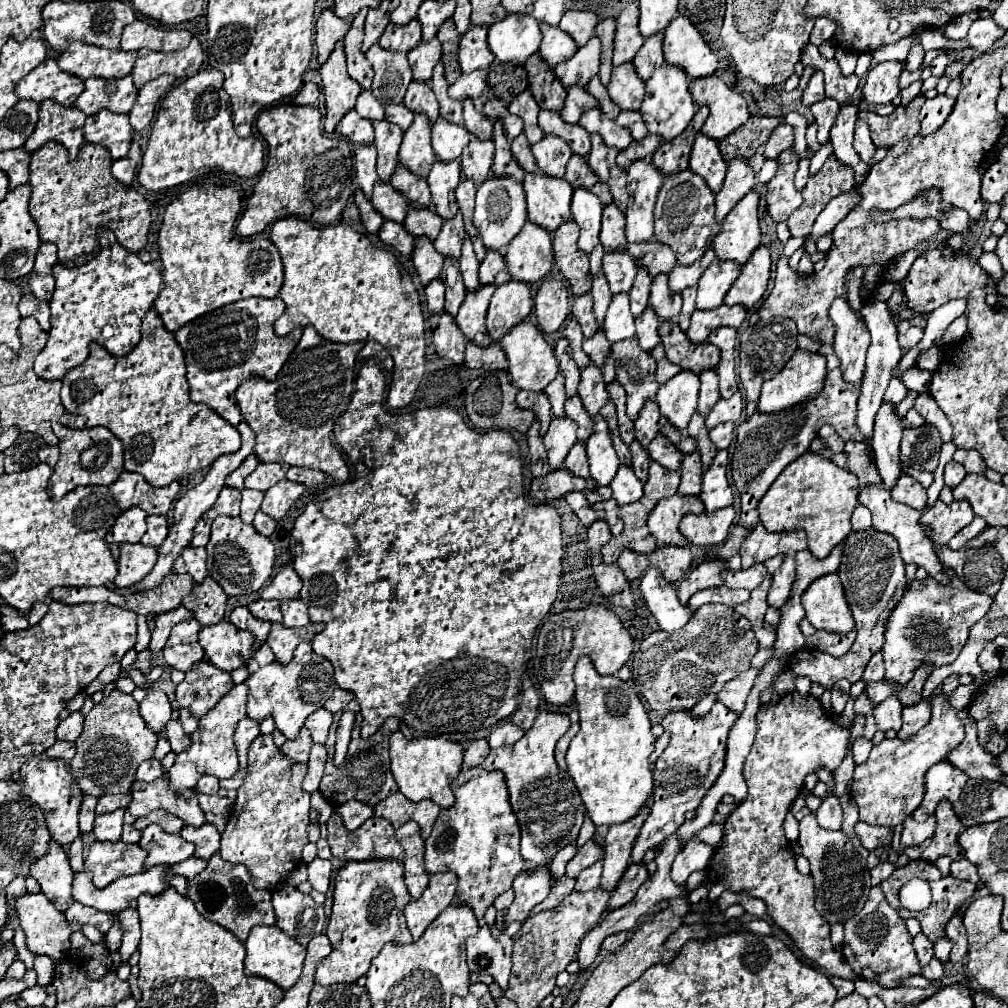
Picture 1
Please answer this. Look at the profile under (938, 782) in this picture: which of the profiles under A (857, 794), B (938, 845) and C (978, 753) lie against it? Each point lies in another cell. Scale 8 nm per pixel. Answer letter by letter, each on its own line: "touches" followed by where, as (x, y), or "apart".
A: touches (924, 785)
B: touches (939, 802)
C: touches (958, 768)

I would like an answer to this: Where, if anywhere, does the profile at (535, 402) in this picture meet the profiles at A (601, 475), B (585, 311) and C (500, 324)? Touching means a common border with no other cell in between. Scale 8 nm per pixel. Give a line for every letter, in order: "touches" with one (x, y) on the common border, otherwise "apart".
A: apart
B: apart
C: apart

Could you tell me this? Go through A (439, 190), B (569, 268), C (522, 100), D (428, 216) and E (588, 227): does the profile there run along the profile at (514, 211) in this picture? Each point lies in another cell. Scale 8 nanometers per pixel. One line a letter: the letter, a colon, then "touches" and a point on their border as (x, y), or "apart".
A: apart
B: apart
C: apart
D: apart
E: apart

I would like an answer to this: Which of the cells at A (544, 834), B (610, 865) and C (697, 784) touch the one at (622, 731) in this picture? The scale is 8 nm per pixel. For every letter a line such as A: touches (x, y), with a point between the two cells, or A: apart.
A: touches (578, 791)
B: touches (629, 819)
C: touches (653, 784)

